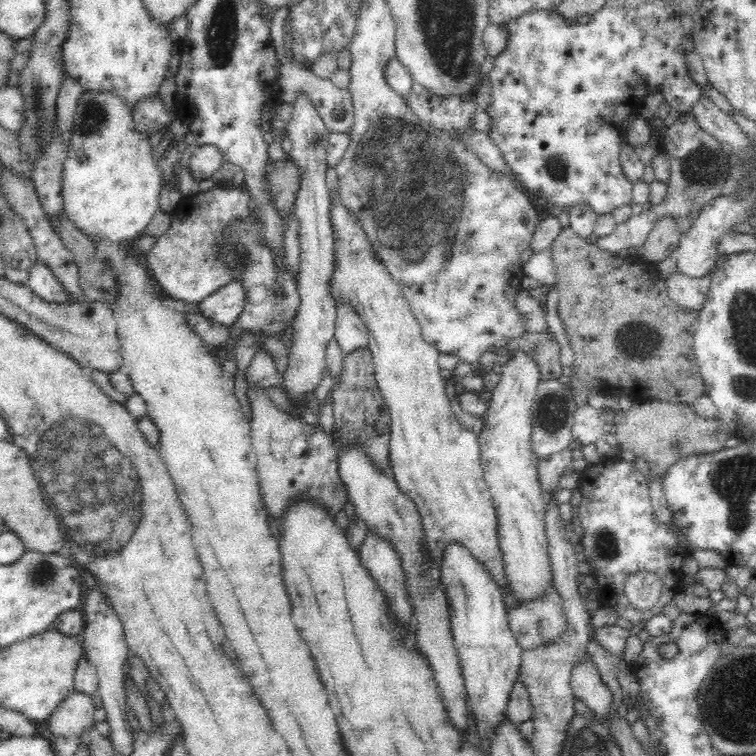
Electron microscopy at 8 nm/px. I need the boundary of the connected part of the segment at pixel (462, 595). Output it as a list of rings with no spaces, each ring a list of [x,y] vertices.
[[[457,542],[446,546],[445,554],[439,562],[468,705],[475,719],[479,746],[488,752],[487,747],[496,736],[494,728],[508,719],[506,706],[517,682],[523,650],[511,632],[502,593],[482,563],[478,563],[470,551]]]

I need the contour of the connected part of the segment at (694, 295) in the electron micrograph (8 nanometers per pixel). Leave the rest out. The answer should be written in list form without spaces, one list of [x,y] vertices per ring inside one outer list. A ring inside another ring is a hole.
[[[676,268],[664,282],[668,289],[668,296],[674,304],[686,310],[699,312],[710,290],[710,278],[710,273],[700,278],[690,278],[680,274]]]

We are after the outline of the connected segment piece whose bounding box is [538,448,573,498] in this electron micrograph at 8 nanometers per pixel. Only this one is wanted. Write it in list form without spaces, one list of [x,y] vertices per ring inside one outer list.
[[[564,448],[548,458],[539,459],[538,478],[545,498],[549,497],[552,490],[559,488],[558,480],[570,470],[568,465],[571,464],[572,451],[570,448]]]

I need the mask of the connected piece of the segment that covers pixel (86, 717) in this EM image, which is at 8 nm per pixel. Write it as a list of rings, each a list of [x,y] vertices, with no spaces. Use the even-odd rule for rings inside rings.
[[[75,690],[70,692],[48,718],[52,739],[59,736],[81,738],[86,727],[94,724],[94,707],[91,696]]]

